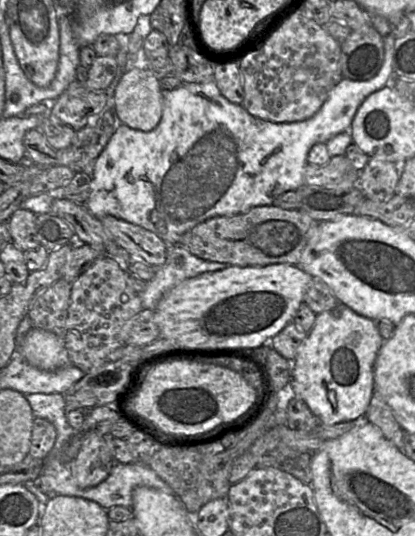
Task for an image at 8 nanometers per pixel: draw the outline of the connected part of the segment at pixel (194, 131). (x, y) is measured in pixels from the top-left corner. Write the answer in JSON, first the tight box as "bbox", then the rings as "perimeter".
{"bbox":[86,16,396,244],"perimeter":[[[368,16],[370,24],[384,42],[384,60],[379,72],[366,81],[341,79],[330,91],[320,110],[306,120],[275,123],[252,116],[241,104],[228,101],[214,80],[183,83],[174,90],[163,90],[162,117],[153,130],[143,132],[118,123],[111,139],[90,168],[92,183],[86,208],[98,219],[114,216],[155,233],[166,244],[178,244],[185,232],[207,219],[233,216],[252,207],[272,205],[279,195],[297,190],[304,185],[310,149],[317,143],[326,143],[339,133],[350,132],[355,114],[363,101],[393,80],[396,38],[391,34],[387,18]]]}

